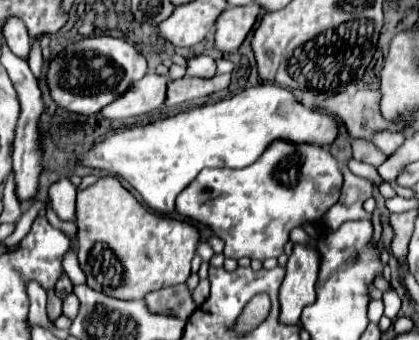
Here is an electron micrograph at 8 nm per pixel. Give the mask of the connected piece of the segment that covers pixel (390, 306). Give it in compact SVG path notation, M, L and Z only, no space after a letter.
M393 287L383 293L383 303L384 315L393 320L398 314L402 304L402 300Z

